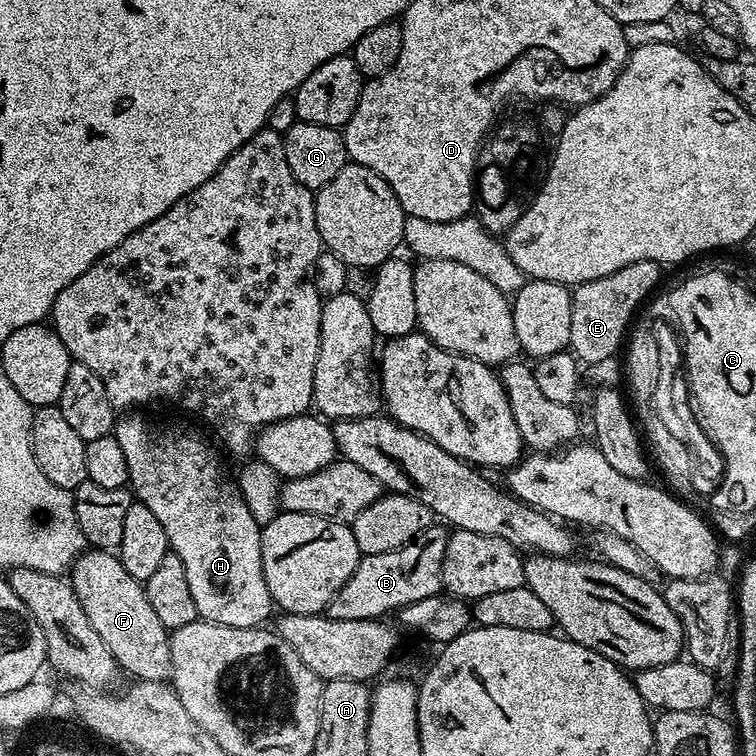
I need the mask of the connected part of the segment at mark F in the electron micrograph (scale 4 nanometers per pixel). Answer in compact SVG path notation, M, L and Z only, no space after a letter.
M115 551L81 552L70 569L70 583L78 594L78 602L82 602L82 610L86 610L86 618L90 618L90 626L94 626L94 630L98 630L98 638L106 642L121 673L129 672L136 680L161 682L171 677L169 629L158 622L150 601L146 599L143 583L130 578Z

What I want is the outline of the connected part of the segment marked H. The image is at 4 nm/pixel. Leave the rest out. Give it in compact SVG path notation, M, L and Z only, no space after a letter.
M140 414L121 415L114 425L114 435L126 457L128 484L135 499L158 517L162 530L166 530L169 549L176 552L186 566L186 582L190 582L197 617L222 626L261 627L264 619L274 612L272 595L262 574L261 525L256 523L254 514L250 514L250 506L246 506L239 487L228 481L215 450L200 436L155 428Z

